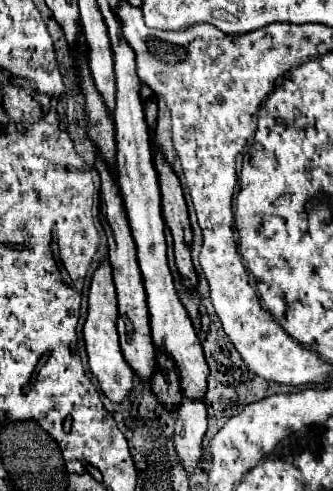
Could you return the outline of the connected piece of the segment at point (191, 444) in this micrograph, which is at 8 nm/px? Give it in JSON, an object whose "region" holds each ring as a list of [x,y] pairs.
{"region":[[[184,398],[176,412],[174,446],[178,460],[190,474],[202,462],[202,438],[206,434],[206,406],[202,400]]]}

